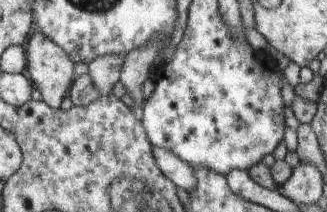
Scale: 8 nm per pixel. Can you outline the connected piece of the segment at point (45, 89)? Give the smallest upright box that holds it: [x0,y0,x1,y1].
[25,30,74,108]

